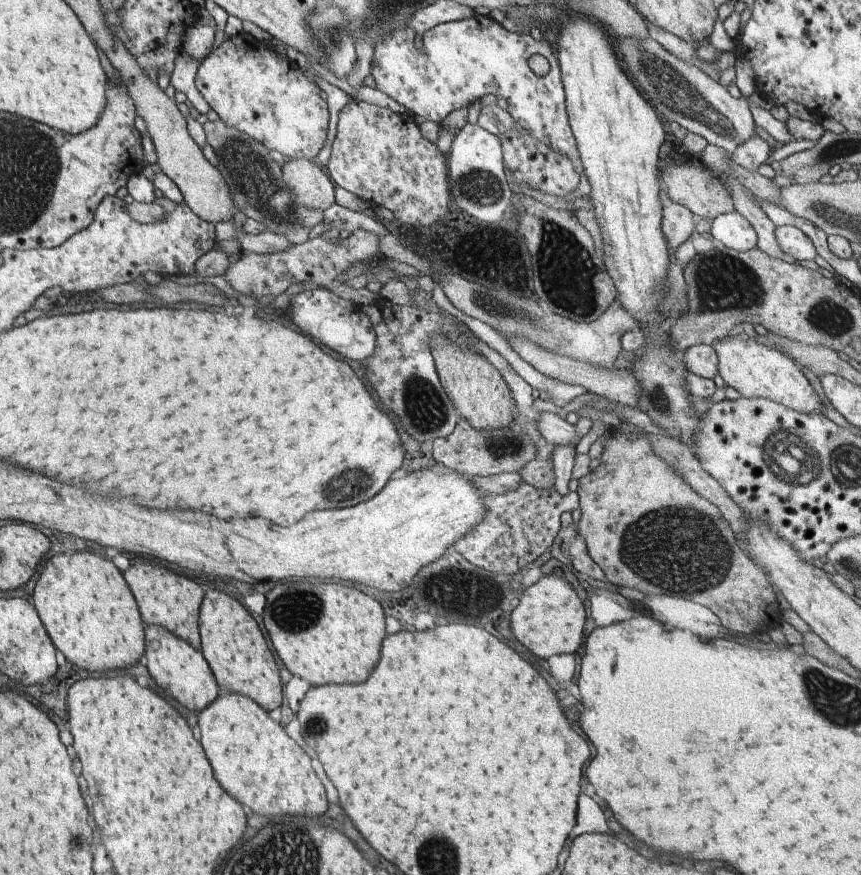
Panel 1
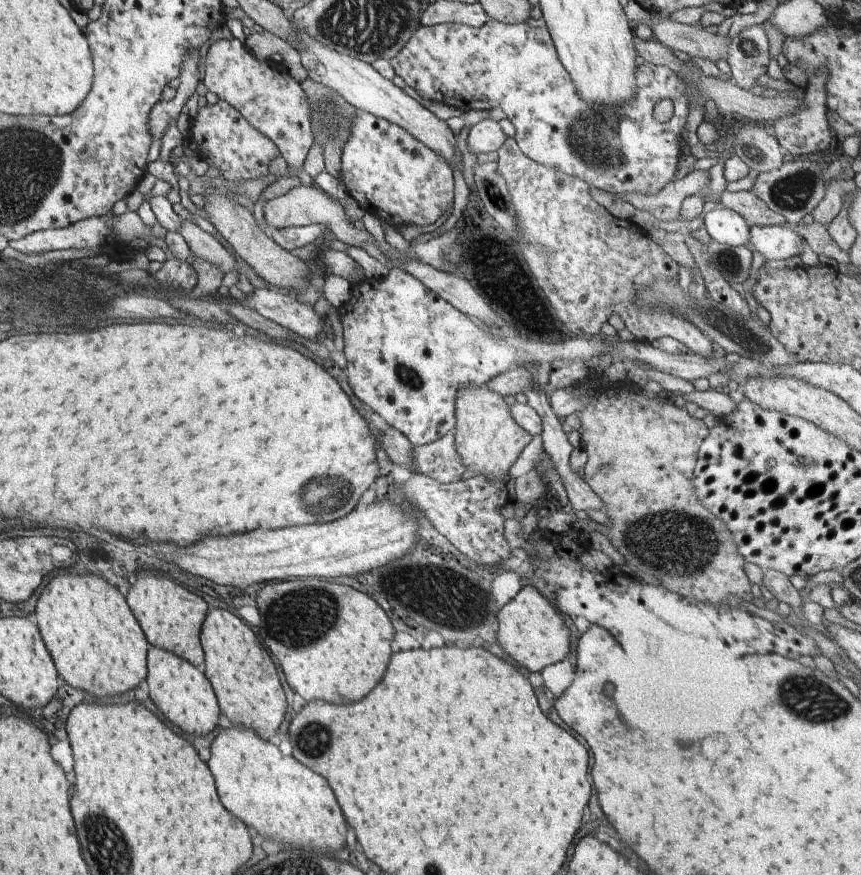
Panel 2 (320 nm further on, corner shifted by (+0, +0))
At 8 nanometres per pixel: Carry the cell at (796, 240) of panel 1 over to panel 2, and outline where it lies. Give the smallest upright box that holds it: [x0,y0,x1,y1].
[745,224,804,261]

